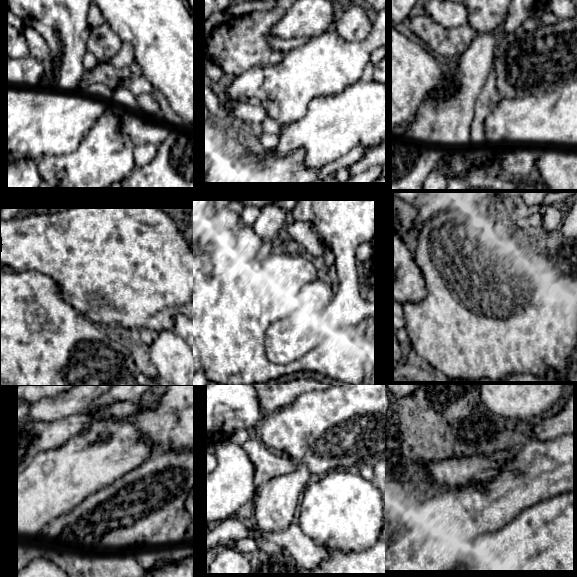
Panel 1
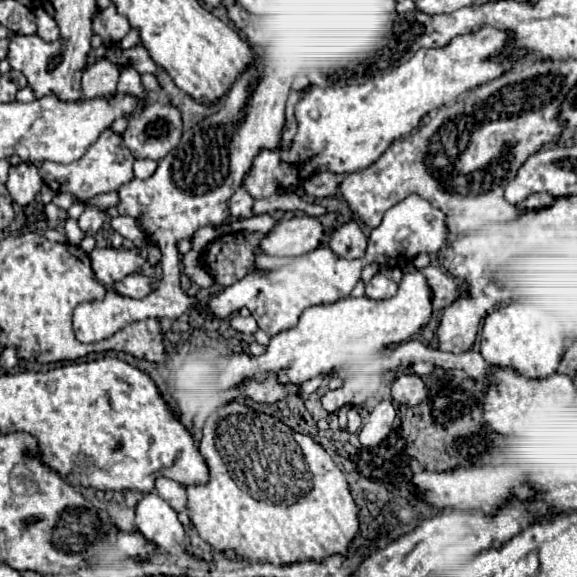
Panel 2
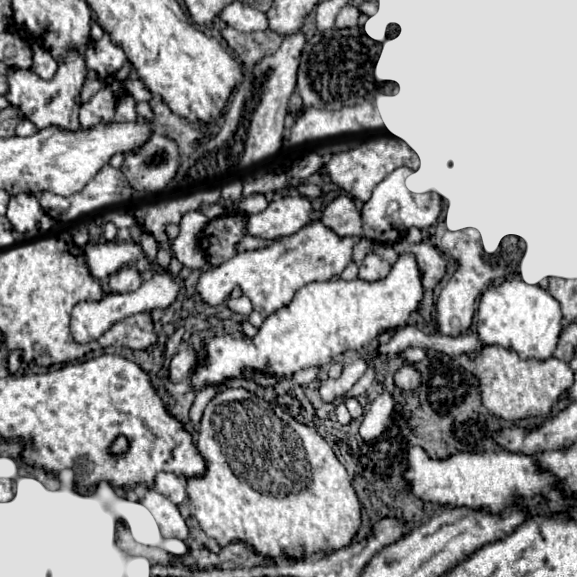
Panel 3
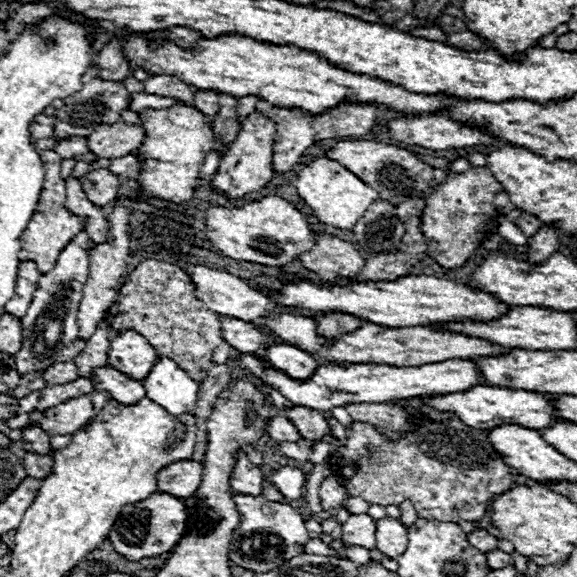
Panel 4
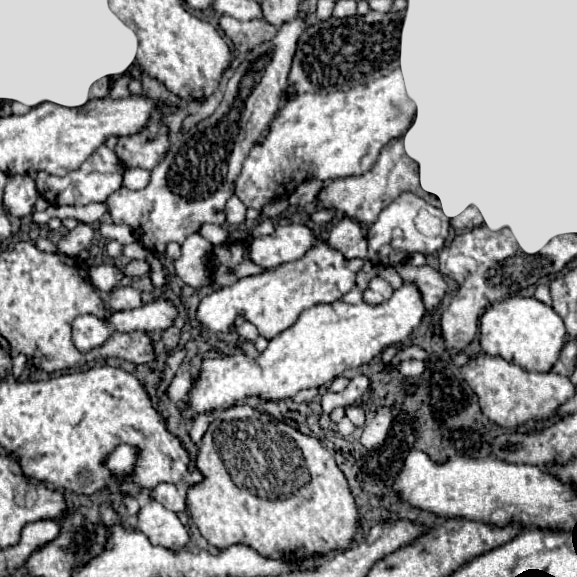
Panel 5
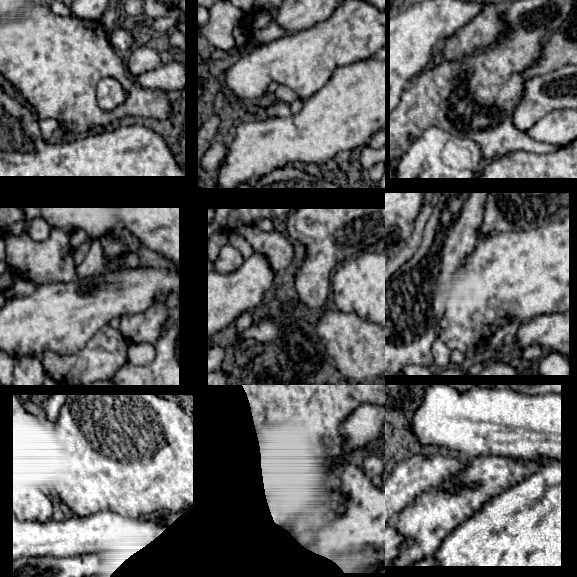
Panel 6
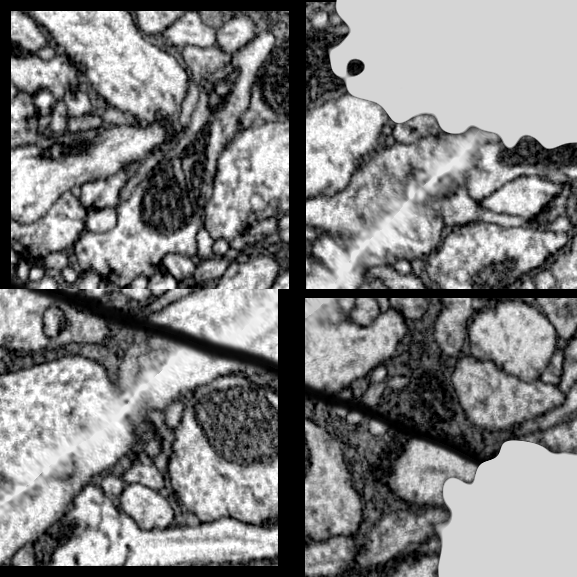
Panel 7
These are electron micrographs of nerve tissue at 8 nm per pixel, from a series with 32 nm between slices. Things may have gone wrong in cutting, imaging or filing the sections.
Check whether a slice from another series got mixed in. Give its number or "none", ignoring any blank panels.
4

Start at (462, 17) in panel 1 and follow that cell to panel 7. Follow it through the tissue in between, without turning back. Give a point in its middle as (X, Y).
(187, 30)

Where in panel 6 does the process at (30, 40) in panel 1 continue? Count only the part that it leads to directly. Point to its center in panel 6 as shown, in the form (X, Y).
(39, 231)

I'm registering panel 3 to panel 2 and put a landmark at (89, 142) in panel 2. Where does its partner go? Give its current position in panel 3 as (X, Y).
(89, 174)

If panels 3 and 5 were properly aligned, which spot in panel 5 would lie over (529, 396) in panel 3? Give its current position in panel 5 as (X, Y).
(532, 408)

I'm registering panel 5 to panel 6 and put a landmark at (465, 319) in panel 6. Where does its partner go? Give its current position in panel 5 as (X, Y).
(260, 178)

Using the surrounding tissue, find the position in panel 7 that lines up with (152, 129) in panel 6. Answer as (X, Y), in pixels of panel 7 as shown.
(97, 360)

